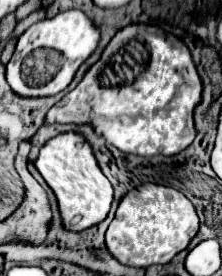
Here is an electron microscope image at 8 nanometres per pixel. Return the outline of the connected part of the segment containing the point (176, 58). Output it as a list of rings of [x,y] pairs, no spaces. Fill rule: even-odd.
[[[133,23],[125,28],[121,28],[105,46],[101,58],[87,70],[87,74],[83,76],[83,80],[71,90],[67,92],[49,112],[47,112],[47,120],[45,122],[61,122],[61,124],[91,124],[93,130],[111,146],[115,146],[121,152],[129,152],[129,154],[139,154],[139,156],[155,156],[155,154],[163,154],[163,156],[175,156],[181,150],[185,150],[193,138],[195,138],[195,124],[193,124],[193,108],[195,104],[201,100],[201,78],[197,74],[197,68],[191,60],[189,49],[183,40],[172,33],[165,32],[161,27],[153,24]]]

